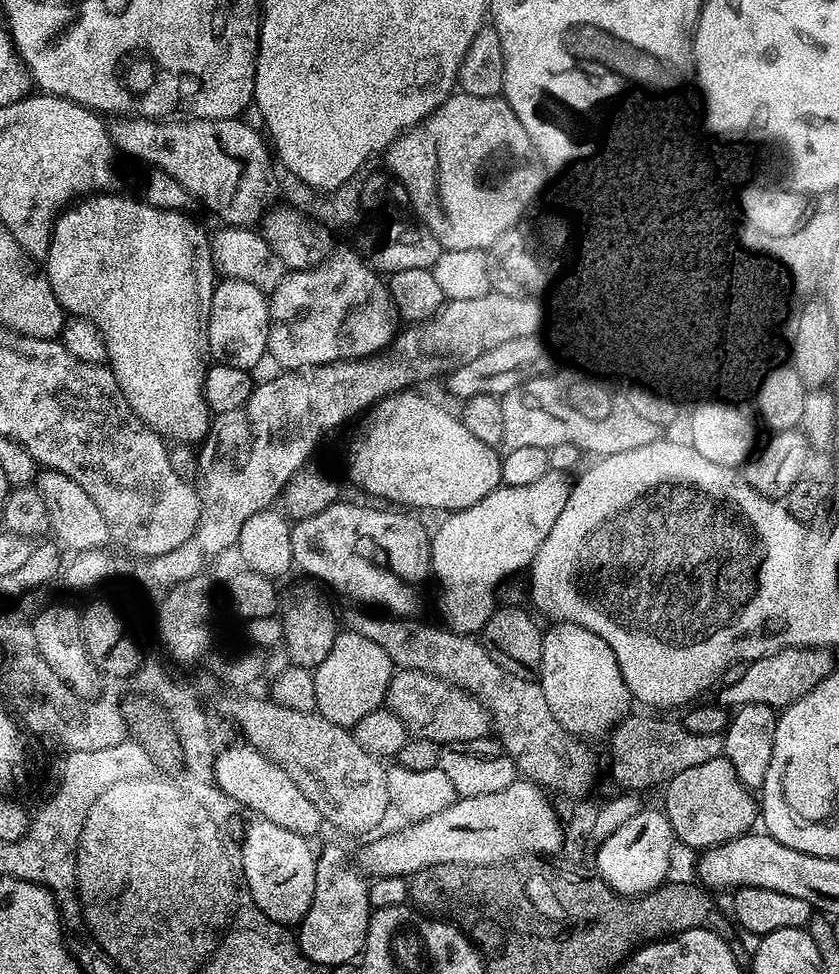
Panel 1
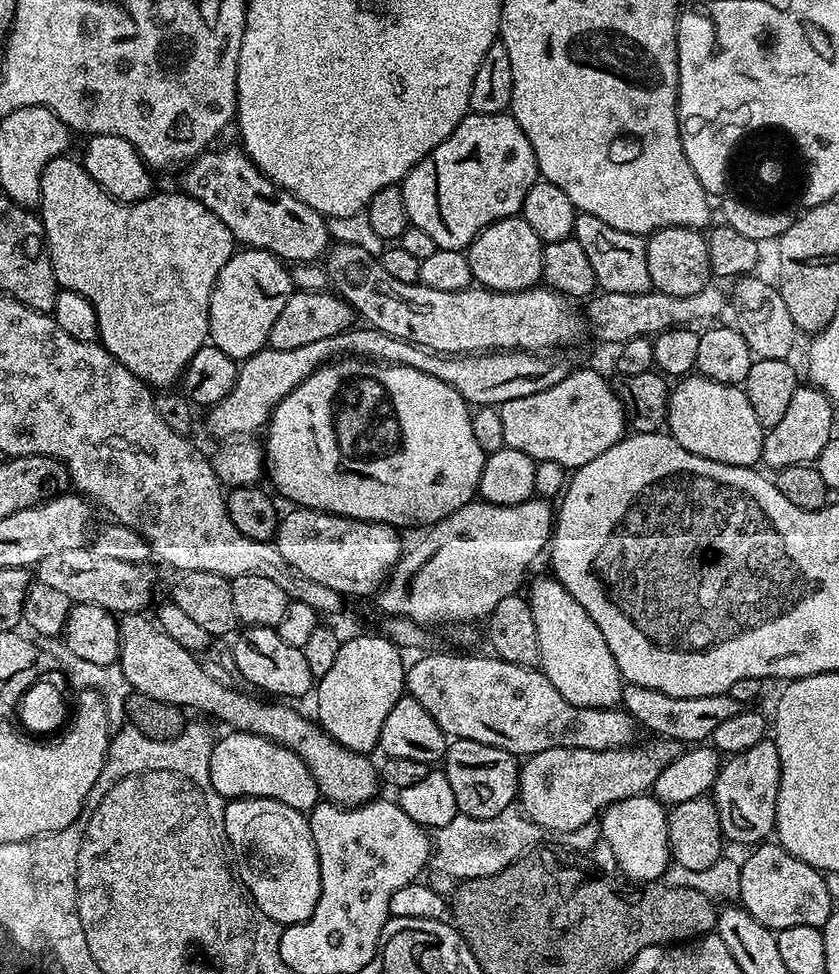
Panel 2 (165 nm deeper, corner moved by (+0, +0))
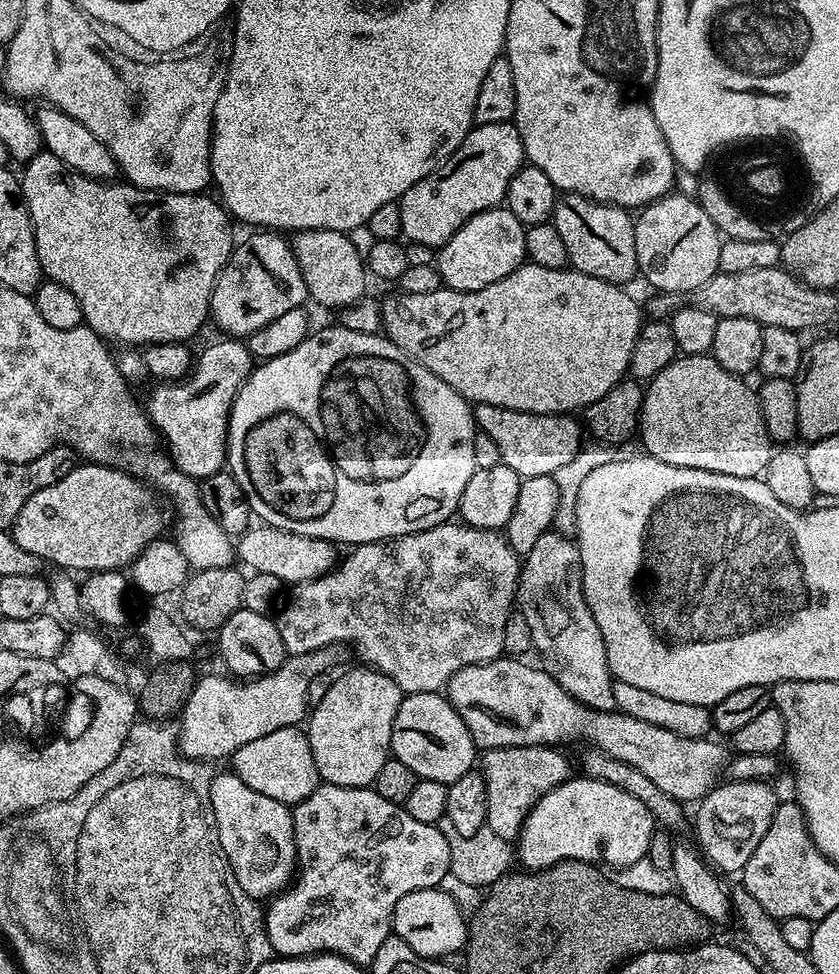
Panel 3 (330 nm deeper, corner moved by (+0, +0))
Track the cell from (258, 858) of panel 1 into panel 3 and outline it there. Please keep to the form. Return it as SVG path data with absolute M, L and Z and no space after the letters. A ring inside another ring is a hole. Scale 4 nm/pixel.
M225 770L221 776L220 773L213 775L212 785L210 786L208 793L206 793L206 800L210 805L211 814L216 820L218 838L224 846L224 853L228 856L232 872L246 894L255 898L263 898L262 896L265 896L265 898L271 898L289 887L294 879L294 873L298 868L298 861L296 858L296 835L294 834L294 822L292 821L292 808L282 802L274 802L274 798L266 798L266 794L258 794L258 790L250 790L250 786L246 786L246 782L242 782L242 778L238 778L235 772L231 770Z

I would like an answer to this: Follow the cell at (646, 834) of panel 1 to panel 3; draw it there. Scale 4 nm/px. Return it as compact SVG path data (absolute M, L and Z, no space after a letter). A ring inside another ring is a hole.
M570 778L550 790L550 794L528 811L518 837L520 860L524 863L521 865L528 870L539 870L559 860L605 860L616 868L628 868L643 861L654 831L650 810L646 810L634 794L626 794L626 790L610 786L610 782L576 779Z

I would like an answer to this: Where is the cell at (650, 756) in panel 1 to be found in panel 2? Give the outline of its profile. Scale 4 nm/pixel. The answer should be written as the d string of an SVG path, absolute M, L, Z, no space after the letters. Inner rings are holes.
M648 738L645 744L606 750L582 750L581 748L551 748L527 757L520 769L518 804L525 817L538 825L545 833L571 834L579 828L587 828L612 804L626 798L645 795L653 787L655 779L666 766L678 759L682 746L676 740Z

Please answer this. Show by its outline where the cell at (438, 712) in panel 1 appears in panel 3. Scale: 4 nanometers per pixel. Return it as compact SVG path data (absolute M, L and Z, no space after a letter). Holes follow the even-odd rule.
M501 658L485 664L462 666L458 674L448 679L446 685L448 700L454 706L454 710L458 710L462 722L466 722L477 749L538 746L539 744L565 746L564 744L572 744L575 740L584 739L588 748L596 748L618 762L626 762L634 766L634 770L642 770L642 774L646 774L646 778L650 778L654 786L666 790L666 794L670 794L681 802L689 802L688 800L698 802L721 783L729 767L730 752L727 747L724 749L722 745L715 744L712 738L695 740L682 738L678 734L670 734L670 730L662 730L662 726L650 726L650 722L630 718L625 712L619 710L603 712L597 708L586 708L569 692L562 690L555 678L544 671L543 667L535 663L534 665L524 663L528 662L520 658Z

